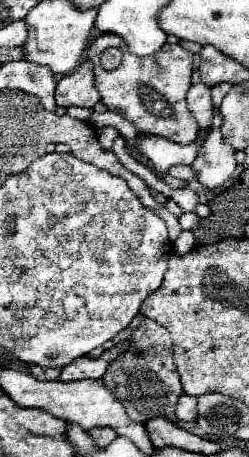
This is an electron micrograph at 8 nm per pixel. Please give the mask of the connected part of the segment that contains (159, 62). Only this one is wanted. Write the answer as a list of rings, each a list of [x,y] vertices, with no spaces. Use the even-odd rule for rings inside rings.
[[[104,33],[90,43],[88,59],[94,63],[94,79],[102,103],[110,111],[116,111],[132,121],[138,135],[158,135],[180,145],[188,145],[198,137],[196,121],[192,119],[186,105],[186,93],[192,85],[190,77],[194,61],[194,55],[190,51],[182,49],[180,45],[166,43],[150,57],[136,57],[126,49],[124,41],[118,35]],[[108,47],[118,47],[124,53],[120,67],[114,71],[106,71],[100,67],[100,53]]]

